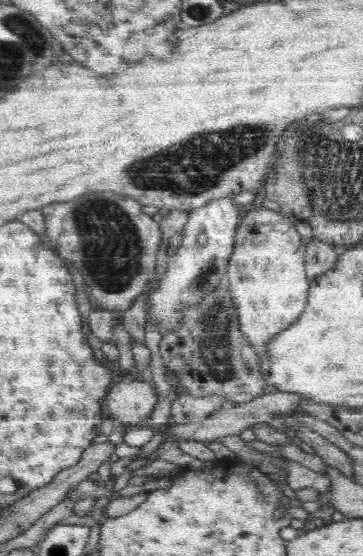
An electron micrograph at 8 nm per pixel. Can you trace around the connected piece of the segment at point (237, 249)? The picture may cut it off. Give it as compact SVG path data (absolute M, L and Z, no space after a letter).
M249 207L238 222L225 281L239 330L247 344L261 354L270 340L286 330L306 308L312 281L304 272L306 252L302 243L292 219L272 210Z

